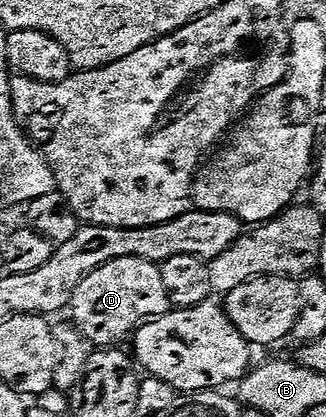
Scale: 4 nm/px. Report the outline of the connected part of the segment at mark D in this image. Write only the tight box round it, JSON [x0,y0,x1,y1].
[69,258,172,348]

